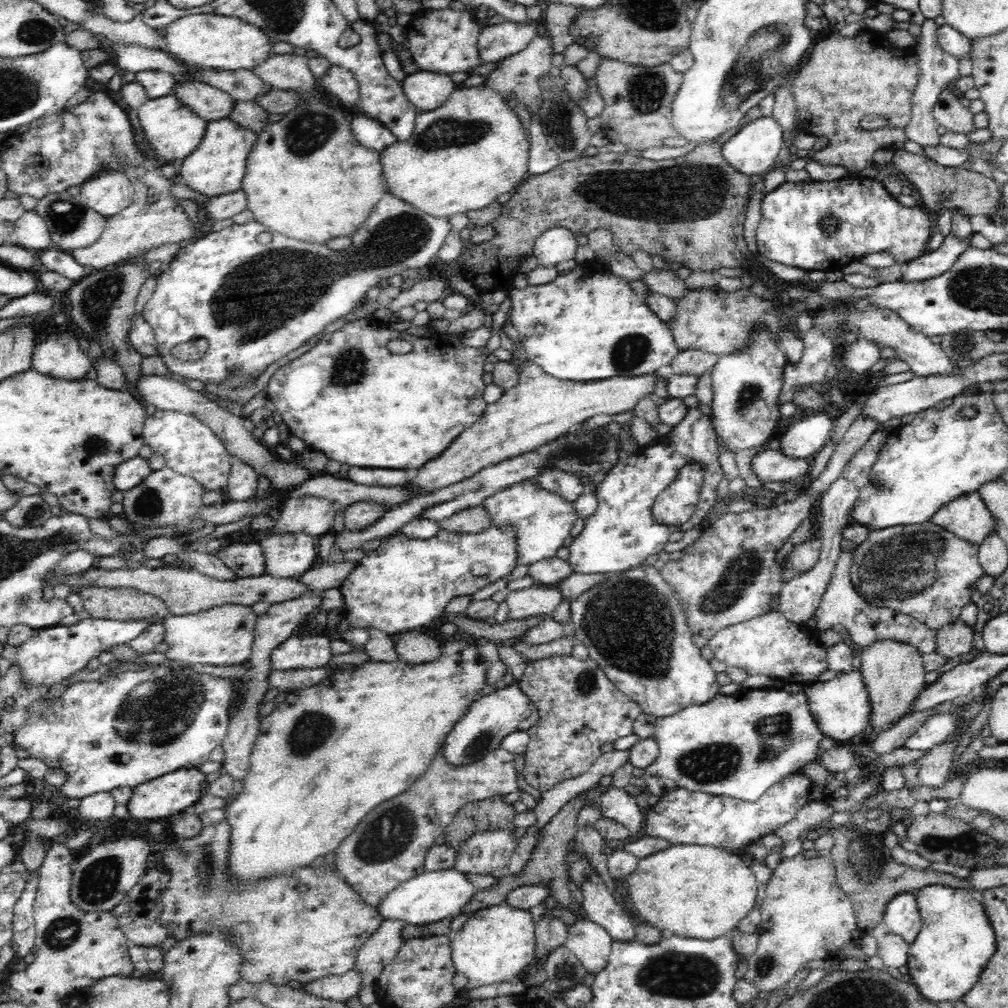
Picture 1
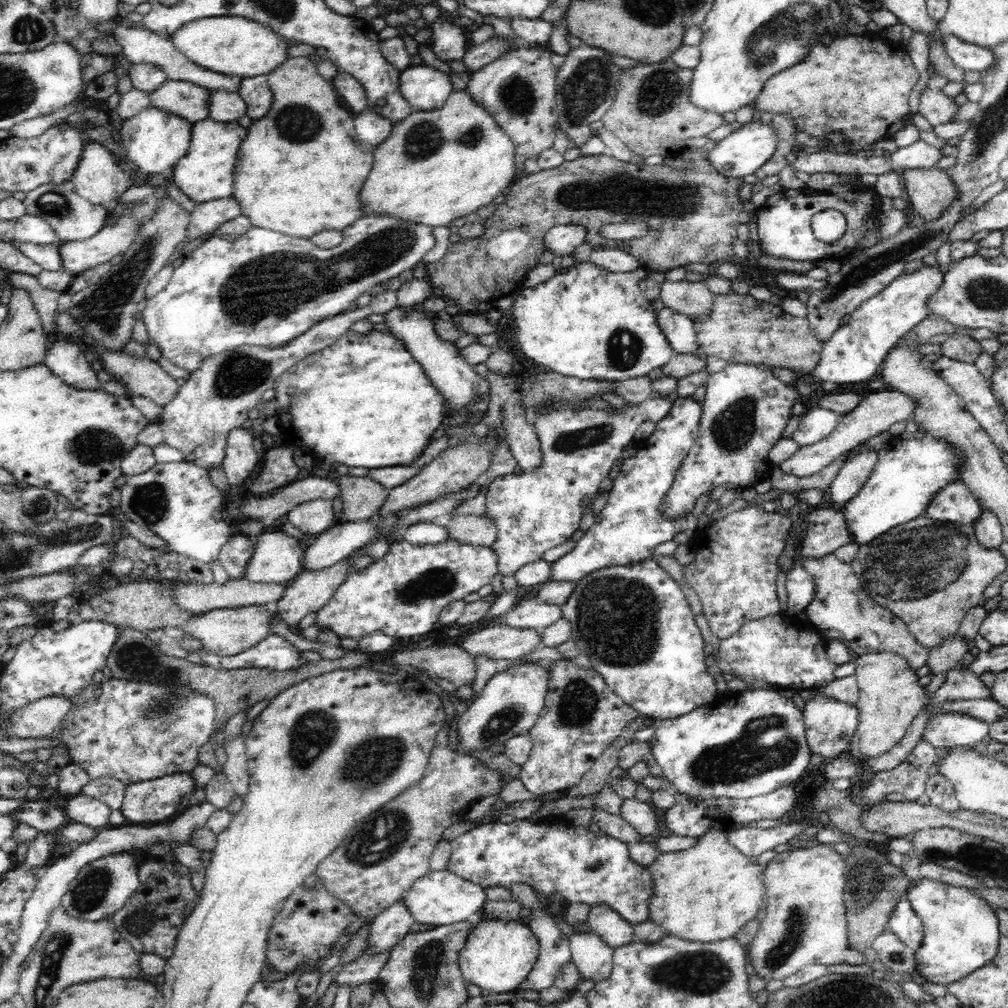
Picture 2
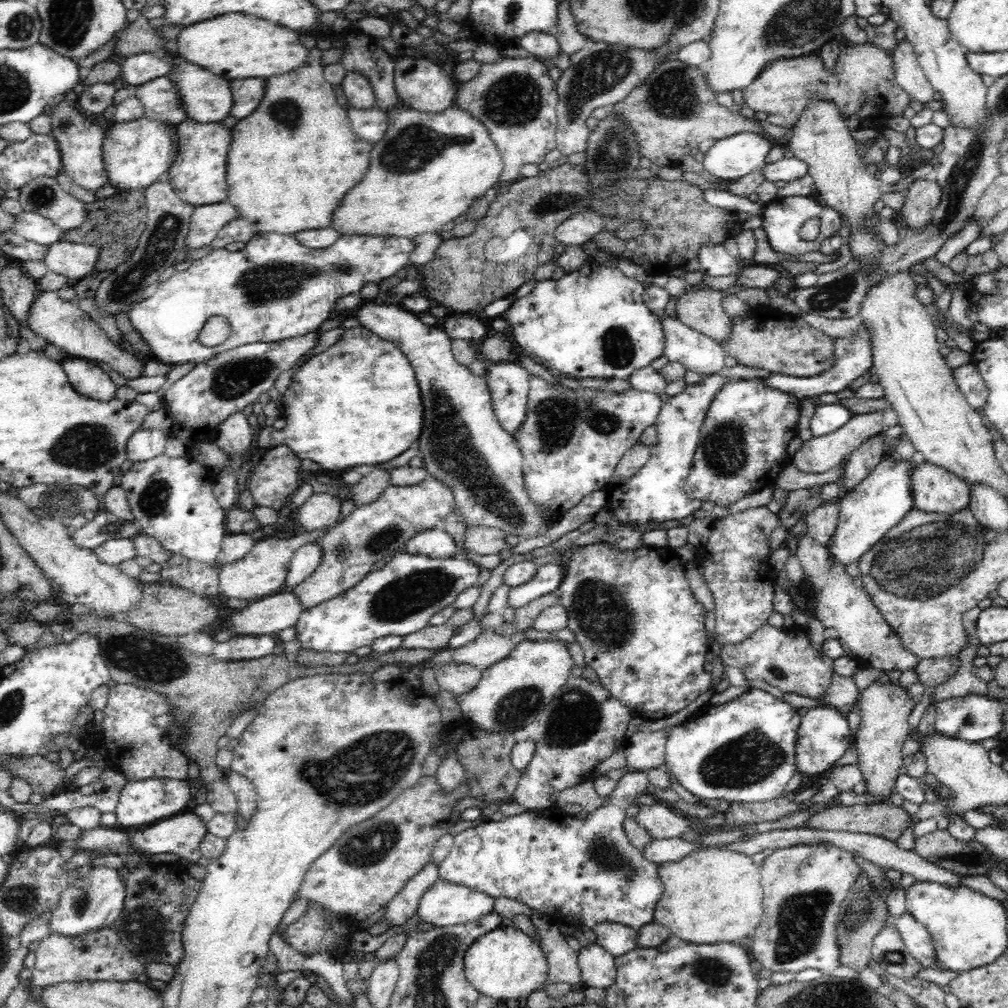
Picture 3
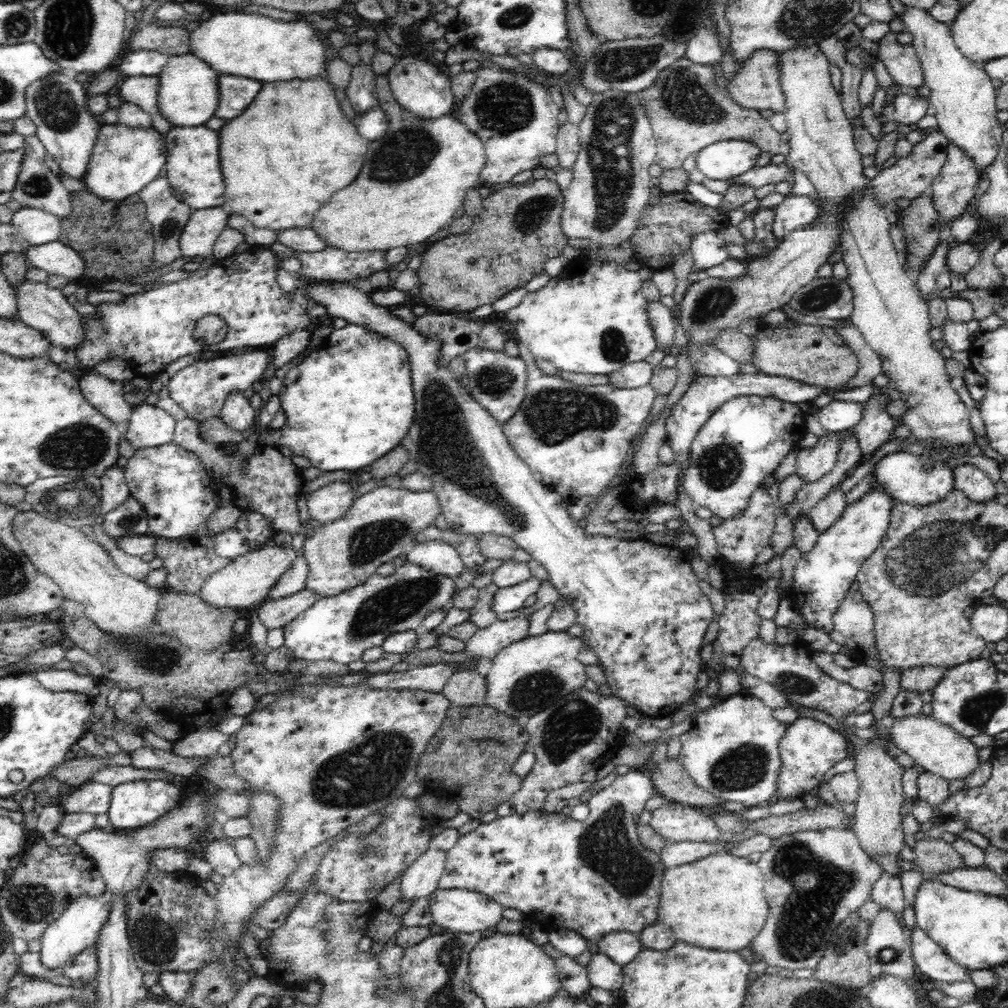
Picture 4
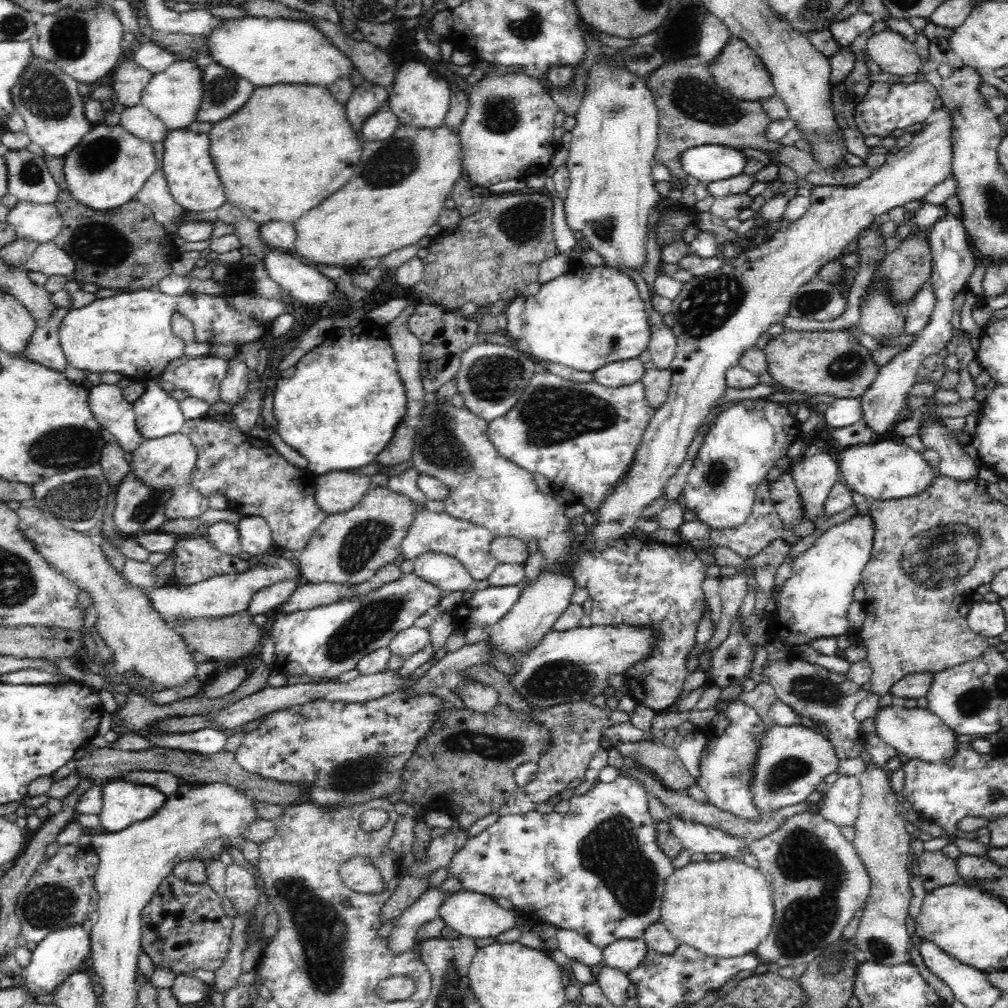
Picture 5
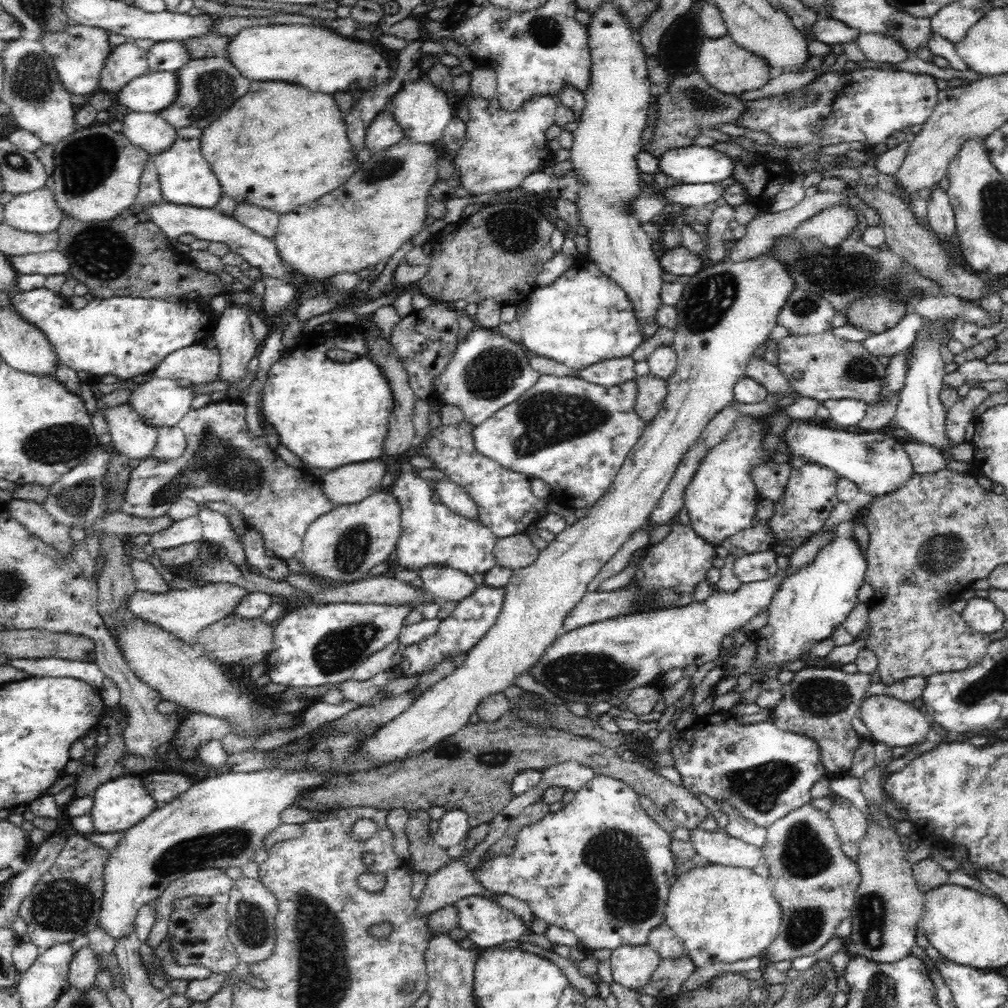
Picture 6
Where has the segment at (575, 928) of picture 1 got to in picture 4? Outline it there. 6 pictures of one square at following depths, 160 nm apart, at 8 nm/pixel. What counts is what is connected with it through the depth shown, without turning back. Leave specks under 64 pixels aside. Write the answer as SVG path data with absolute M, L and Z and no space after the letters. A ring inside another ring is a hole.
M596 953L587 966L589 982L592 988L614 991L622 987L623 966L608 956Z

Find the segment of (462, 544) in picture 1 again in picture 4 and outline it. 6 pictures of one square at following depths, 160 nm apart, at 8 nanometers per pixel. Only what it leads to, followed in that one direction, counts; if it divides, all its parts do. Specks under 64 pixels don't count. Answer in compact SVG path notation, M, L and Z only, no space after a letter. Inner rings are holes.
M406 561L403 566L396 567L391 576L379 576L374 574L355 588L350 588L336 596L319 598L314 604L301 612L292 622L289 622L284 629L284 646L290 650L293 658L298 660L321 662L340 662L350 664L360 660L364 650L382 646L388 636L396 632L416 630L419 624L431 612L441 609L446 603L452 600L456 586L452 577L436 575L420 566L410 564Z

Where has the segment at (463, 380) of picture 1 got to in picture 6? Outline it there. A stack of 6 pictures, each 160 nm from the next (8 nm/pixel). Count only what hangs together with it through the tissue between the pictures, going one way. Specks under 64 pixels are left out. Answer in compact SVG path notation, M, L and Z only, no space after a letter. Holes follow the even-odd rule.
M360 329L351 335L343 336L338 333L334 335L326 335L324 341L318 342L317 344L305 343L304 345L297 347L297 349L291 352L285 352L270 368L267 372L267 379L265 385L262 387L261 392L261 416L264 423L270 423L276 429L278 436L280 436L280 444L284 444L287 449L290 449L302 463L304 463L307 469L314 470L316 472L332 471L350 464L360 464L362 462L370 462L375 459L380 459L383 455L383 449L386 438L389 432L389 416L393 411L394 399L393 392L390 388L388 377L385 373L378 368L376 361L373 360L372 356L369 356L368 344L365 344L364 334L360 332ZM332 348L340 348L340 350L346 350L346 352L353 352L358 354L356 359L350 360L350 362L339 362L332 360L328 357L328 352Z

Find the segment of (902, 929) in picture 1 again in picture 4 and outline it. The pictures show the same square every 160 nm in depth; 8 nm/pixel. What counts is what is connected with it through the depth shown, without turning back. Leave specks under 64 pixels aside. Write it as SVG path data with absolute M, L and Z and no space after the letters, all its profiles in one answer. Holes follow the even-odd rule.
M918 926L912 931L913 960L922 974L940 982L971 982L970 969L956 965Z

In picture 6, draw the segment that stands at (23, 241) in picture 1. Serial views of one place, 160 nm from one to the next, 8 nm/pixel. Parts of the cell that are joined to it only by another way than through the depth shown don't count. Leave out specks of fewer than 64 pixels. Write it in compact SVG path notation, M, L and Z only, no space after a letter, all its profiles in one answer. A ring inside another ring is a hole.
M46 187L14 195L14 198L4 205L3 215L4 222L12 228L34 234L54 232L63 219L53 192Z

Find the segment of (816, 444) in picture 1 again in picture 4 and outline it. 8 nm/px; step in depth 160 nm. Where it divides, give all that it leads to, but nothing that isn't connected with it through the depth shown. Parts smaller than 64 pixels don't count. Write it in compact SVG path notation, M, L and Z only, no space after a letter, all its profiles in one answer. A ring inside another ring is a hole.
M832 400L828 405L820 408L817 419L824 429L838 434L848 428L853 428L862 420L862 415L862 403Z

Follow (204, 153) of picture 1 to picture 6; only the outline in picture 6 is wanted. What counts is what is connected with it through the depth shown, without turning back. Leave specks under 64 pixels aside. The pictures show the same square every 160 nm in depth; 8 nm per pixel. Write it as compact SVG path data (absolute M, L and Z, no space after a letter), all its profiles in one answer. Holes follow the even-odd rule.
M177 137L174 140L174 144L170 145L170 148L153 155L152 159L157 168L164 201L212 209L218 200L220 200L223 188L217 176L212 172L208 161L202 156L200 139Z

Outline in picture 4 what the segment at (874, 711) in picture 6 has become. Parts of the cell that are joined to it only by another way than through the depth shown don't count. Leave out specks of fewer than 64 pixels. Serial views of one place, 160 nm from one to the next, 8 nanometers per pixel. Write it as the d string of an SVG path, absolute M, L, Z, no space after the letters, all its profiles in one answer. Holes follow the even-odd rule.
M919 714L904 718L896 718L890 727L892 744L917 762L919 767L924 767L943 779L965 779L979 766L977 759L978 747L969 738L959 735L954 729L947 727L933 716Z

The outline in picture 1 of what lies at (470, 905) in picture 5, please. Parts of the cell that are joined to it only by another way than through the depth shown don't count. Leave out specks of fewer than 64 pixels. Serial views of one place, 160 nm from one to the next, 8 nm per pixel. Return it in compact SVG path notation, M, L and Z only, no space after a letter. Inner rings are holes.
M454 868L434 872L425 870L418 876L402 882L392 892L386 893L377 909L384 920L400 920L406 925L414 926L430 924L462 915L462 908L472 900L475 892L476 888L466 875Z

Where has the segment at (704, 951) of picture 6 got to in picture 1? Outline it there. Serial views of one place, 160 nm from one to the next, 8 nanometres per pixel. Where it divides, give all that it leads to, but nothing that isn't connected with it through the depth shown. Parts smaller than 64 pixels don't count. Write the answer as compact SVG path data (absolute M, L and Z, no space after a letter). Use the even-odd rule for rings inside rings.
M671 844L666 850L640 859L634 873L626 877L626 898L630 899L636 913L646 923L663 933L670 930L676 936L699 940L715 940L736 928L738 922L754 908L758 898L756 894L758 881L747 861L722 848L699 844Z

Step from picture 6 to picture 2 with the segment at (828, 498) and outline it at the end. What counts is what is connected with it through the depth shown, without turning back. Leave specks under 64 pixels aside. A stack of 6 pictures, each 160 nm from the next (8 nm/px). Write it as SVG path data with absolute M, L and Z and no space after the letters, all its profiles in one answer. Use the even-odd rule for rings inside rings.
M893 389L872 391L863 400L859 401L850 412L841 415L840 422L830 436L812 446L800 448L791 458L788 458L780 465L773 464L771 474L776 468L780 468L785 474L792 476L812 476L832 464L839 456L857 448L869 438L876 437L882 432L887 432L892 424L908 420L910 414L913 413L914 407L917 407L917 400L914 400L913 396L909 396L909 393L898 392Z

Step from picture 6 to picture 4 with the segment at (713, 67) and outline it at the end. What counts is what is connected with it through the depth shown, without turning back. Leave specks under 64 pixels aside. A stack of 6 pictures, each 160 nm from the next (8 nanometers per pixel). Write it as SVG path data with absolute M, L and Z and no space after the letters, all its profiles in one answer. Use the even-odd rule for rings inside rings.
M762 50L754 54L742 63L734 78L722 83L723 90L731 97L740 107L752 110L772 110L776 113L786 111L786 96L782 93L780 84L780 69L777 60L777 52Z

